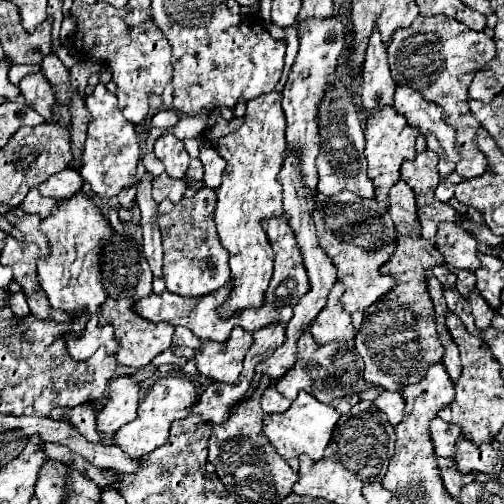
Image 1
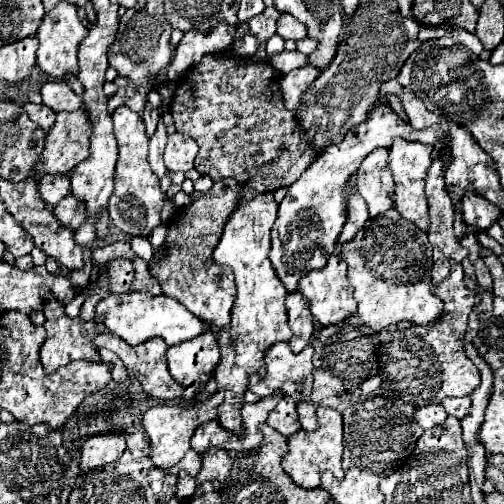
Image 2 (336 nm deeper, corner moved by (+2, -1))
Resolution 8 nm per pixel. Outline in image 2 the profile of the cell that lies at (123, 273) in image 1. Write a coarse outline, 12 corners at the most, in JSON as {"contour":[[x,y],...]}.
{"contour":[[112,333],[94,345],[114,351],[158,399],[178,399],[162,337],[132,347]]}

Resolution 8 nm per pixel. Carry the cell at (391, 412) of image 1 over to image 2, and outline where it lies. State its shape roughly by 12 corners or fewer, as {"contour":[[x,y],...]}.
{"contour":[[442,405],[418,407],[414,421],[422,429],[444,423],[448,413]]}

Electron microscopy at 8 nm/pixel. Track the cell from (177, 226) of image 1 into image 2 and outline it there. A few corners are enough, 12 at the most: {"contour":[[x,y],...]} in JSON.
{"contour":[[216,181],[168,223],[148,265],[164,295],[230,325],[232,269],[210,255],[240,183]]}

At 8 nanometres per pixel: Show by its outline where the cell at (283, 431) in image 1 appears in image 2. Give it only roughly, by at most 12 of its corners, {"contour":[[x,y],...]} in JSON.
{"contour":[[318,407],[318,429],[288,437],[284,471],[304,489],[342,471],[342,415]]}

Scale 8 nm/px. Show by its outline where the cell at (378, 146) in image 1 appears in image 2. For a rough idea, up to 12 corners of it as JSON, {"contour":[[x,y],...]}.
{"contour":[[394,141],[394,209],[428,231],[424,177],[432,145]]}

